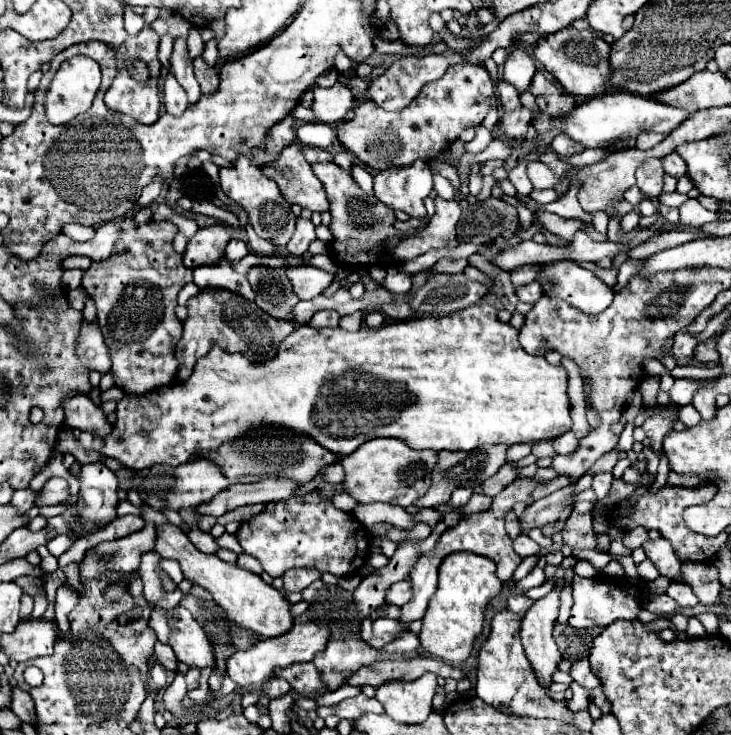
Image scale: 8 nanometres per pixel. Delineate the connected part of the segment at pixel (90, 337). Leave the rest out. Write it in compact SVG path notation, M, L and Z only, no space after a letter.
M83 321L77 337L77 357L91 371L107 373L111 369L111 357L97 323Z

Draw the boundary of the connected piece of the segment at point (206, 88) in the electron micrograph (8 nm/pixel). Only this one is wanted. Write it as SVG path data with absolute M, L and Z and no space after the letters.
M199 57L193 61L193 67L195 67L195 77L197 77L199 85L201 85L201 93L211 95L213 91L217 91L217 85L219 85L217 69L205 65L205 61L201 61Z

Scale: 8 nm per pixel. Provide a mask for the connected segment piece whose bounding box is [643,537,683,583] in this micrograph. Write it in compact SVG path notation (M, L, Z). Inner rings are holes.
M663 537L659 539L649 539L645 545L643 545L647 557L653 561L653 565L657 567L659 575L663 577L669 577L669 581L675 581L675 583L683 583L683 577L679 575L681 573L681 561L677 559L671 543Z

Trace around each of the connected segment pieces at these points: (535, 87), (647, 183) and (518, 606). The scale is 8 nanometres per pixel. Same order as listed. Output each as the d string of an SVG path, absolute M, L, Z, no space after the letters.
M537 71L529 91L535 95L539 109L549 117L565 117L577 105L575 97L551 81L545 71Z
M649 159L637 169L637 187L643 197L659 197L663 187L663 167L661 159Z
M511 595L507 601L507 607L515 613L527 613L527 609L533 605L531 599L527 599L525 595Z

